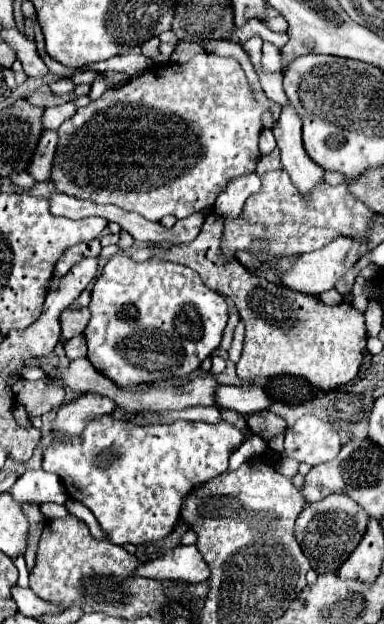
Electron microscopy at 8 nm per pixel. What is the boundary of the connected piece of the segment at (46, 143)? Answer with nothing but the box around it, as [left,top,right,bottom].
[28,129,58,182]

